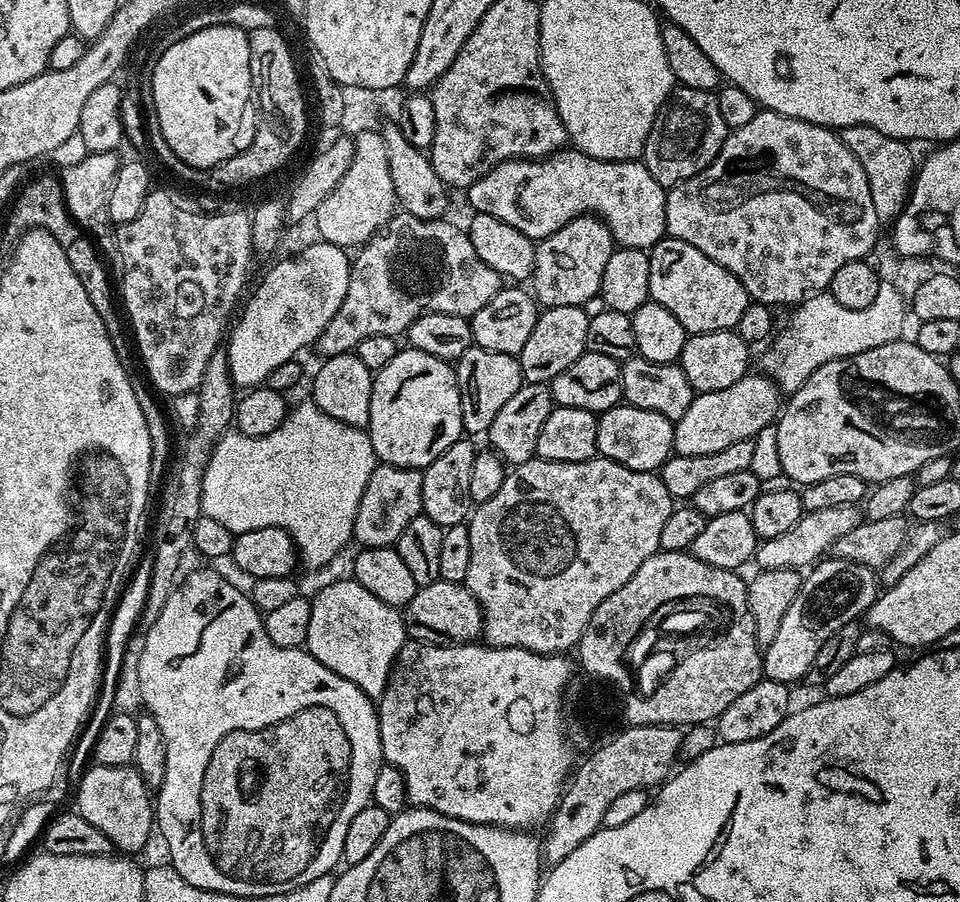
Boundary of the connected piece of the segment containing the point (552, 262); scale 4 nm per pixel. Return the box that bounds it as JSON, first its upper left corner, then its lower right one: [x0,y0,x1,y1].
[530,215,614,309]

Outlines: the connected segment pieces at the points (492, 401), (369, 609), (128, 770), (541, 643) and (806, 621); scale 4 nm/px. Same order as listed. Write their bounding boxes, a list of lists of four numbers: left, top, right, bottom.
[[454,346,525,437],[306,578,406,701],[75,763,154,854],[464,454,673,656],[762,558,878,686]]

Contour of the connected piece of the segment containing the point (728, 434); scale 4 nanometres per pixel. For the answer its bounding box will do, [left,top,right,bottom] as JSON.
[672,375,782,456]

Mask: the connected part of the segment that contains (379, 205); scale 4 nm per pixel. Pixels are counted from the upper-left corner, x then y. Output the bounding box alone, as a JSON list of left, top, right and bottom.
[314,131,397,246]

